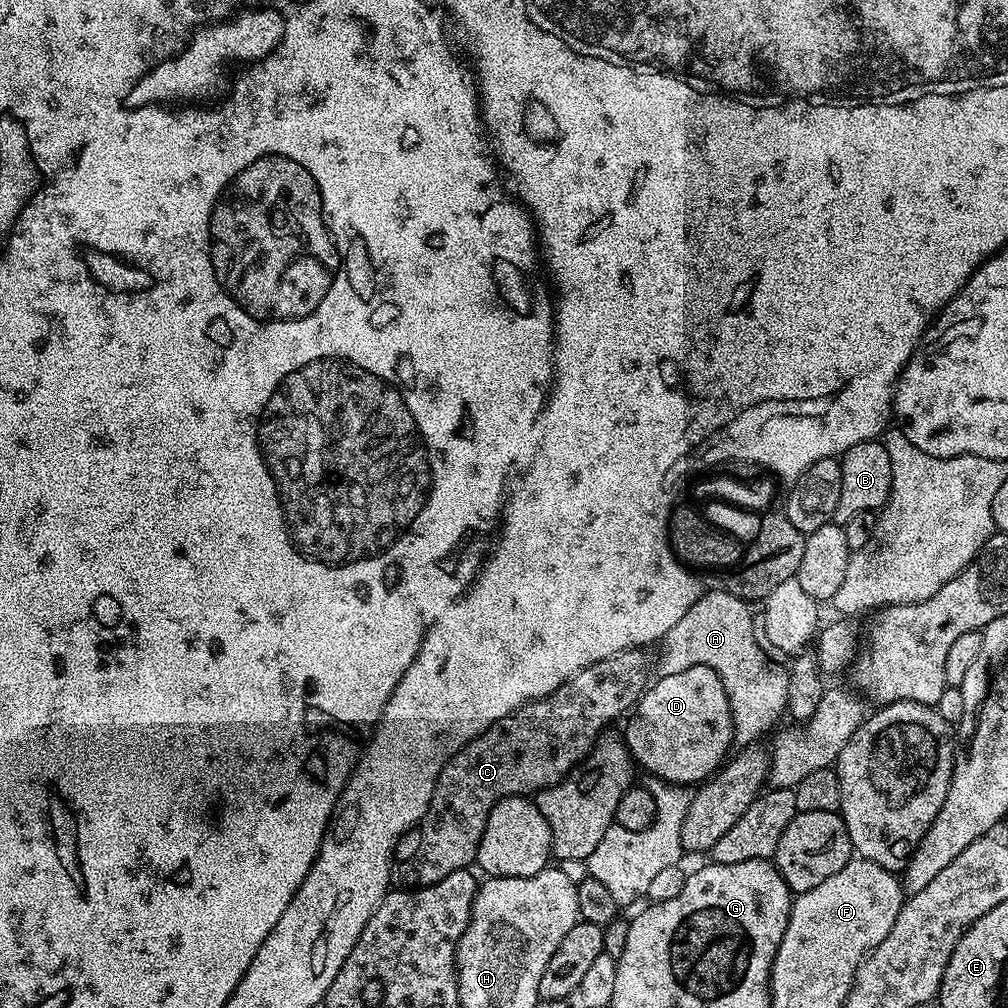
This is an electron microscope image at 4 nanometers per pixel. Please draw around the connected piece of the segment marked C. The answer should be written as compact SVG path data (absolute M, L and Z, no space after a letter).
M644 650L619 652L616 656L602 658L602 662L594 662L594 666L574 674L546 698L523 704L506 718L494 722L494 726L487 728L457 756L452 757L440 771L428 815L396 841L394 872L398 880L404 883L401 885L409 889L425 888L434 882L442 882L442 878L446 878L446 874L454 874L454 870L468 868L475 861L476 851L482 842L486 818L502 797L531 797L541 788L554 786L573 768L578 767L605 735L604 727L614 723L620 715L623 717L644 695L644 690L650 683L646 653Z

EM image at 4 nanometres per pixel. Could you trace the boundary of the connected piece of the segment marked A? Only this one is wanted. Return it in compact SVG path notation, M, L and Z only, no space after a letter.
M727 590L705 591L659 645L661 673L678 674L690 666L710 666L722 678L732 711L734 740L740 746L757 743L763 732L771 733L788 707L788 668L775 664L773 657L760 649L754 638L754 613L748 608Z

